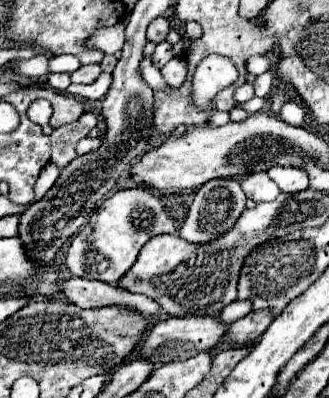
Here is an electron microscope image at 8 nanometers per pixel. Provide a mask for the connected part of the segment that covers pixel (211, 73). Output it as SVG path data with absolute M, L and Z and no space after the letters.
M209 55L201 61L193 77L193 101L201 109L209 109L213 97L237 79L233 61L221 55Z

